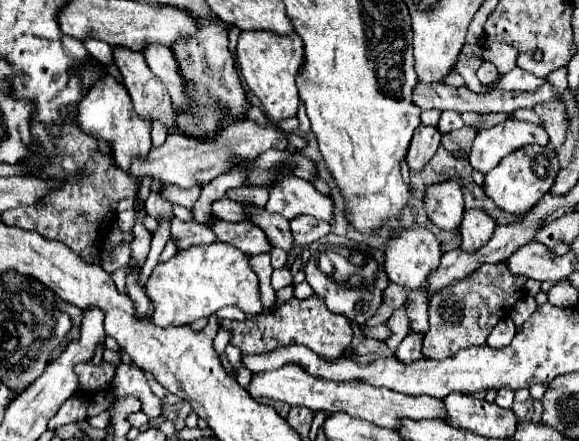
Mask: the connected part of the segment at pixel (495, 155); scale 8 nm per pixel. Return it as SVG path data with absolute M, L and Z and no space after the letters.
M509 119L495 127L481 129L477 133L473 147L469 151L469 163L475 171L481 171L487 175L493 167L497 167L497 163L505 155L531 143L547 145L549 137L545 129L541 125Z

